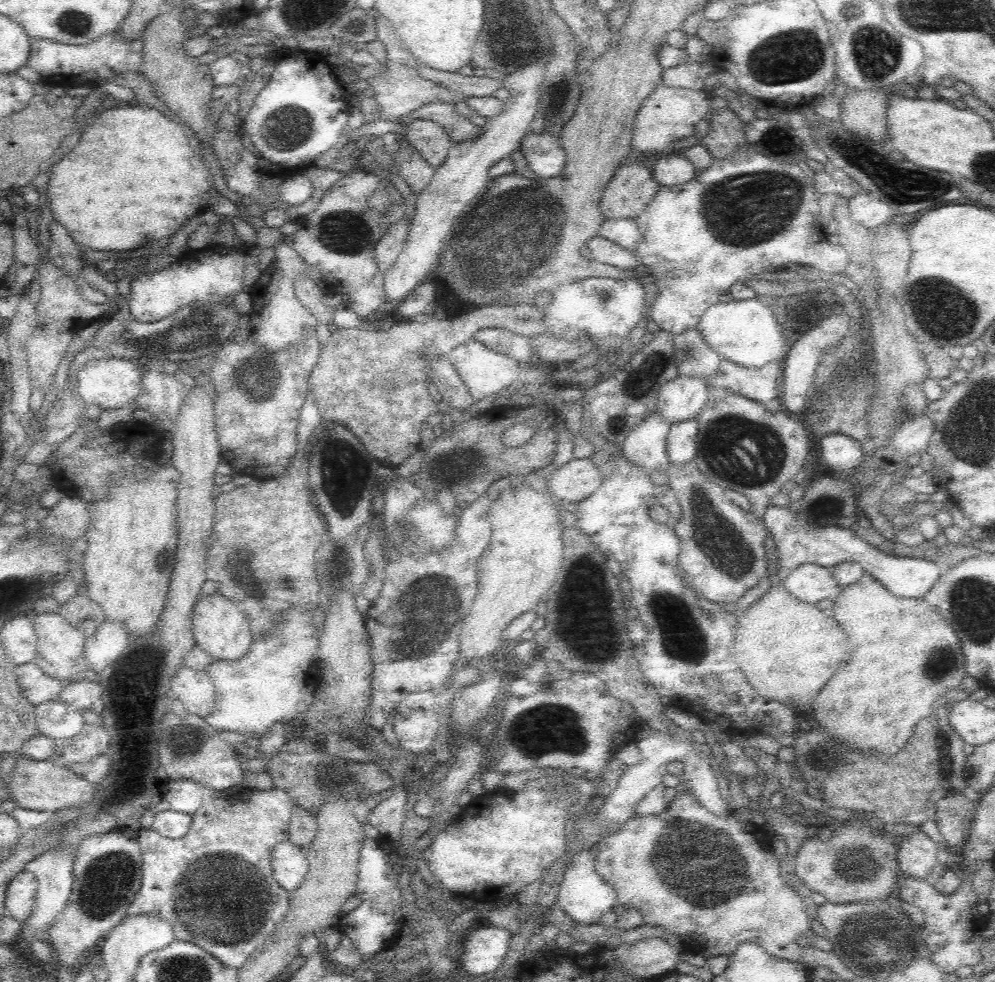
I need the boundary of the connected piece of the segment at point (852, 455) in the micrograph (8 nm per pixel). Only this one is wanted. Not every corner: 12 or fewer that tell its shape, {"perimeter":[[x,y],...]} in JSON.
{"perimeter":[[825,434],[822,456],[835,472],[856,468],[869,452],[845,434]]}

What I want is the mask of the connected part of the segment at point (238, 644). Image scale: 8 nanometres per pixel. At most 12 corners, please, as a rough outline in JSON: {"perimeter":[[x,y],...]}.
{"perimeter":[[201,595],[195,645],[214,661],[239,660],[255,640],[239,606]]}

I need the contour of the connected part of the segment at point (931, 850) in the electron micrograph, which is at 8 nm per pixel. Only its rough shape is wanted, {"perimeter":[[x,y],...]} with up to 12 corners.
{"perimeter":[[919,829],[897,840],[901,876],[932,874],[940,848]]}

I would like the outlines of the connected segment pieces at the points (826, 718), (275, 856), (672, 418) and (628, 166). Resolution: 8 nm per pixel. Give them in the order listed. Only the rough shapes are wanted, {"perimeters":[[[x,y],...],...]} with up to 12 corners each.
{"perimeters":[[[868,572],[834,618],[852,658],[814,698],[828,734],[893,756],[967,676],[923,598]],[[280,841],[271,869],[291,893],[306,876],[309,860],[299,846]],[[679,374],[660,389],[656,412],[697,419],[709,379]],[[631,153],[600,210],[636,218],[661,188],[646,156]]]}

